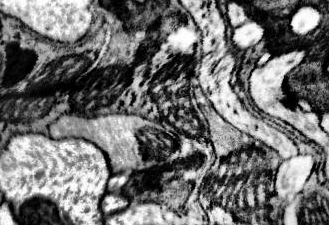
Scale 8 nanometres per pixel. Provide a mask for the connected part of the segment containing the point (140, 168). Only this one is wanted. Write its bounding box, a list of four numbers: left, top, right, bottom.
[49,114,197,174]

